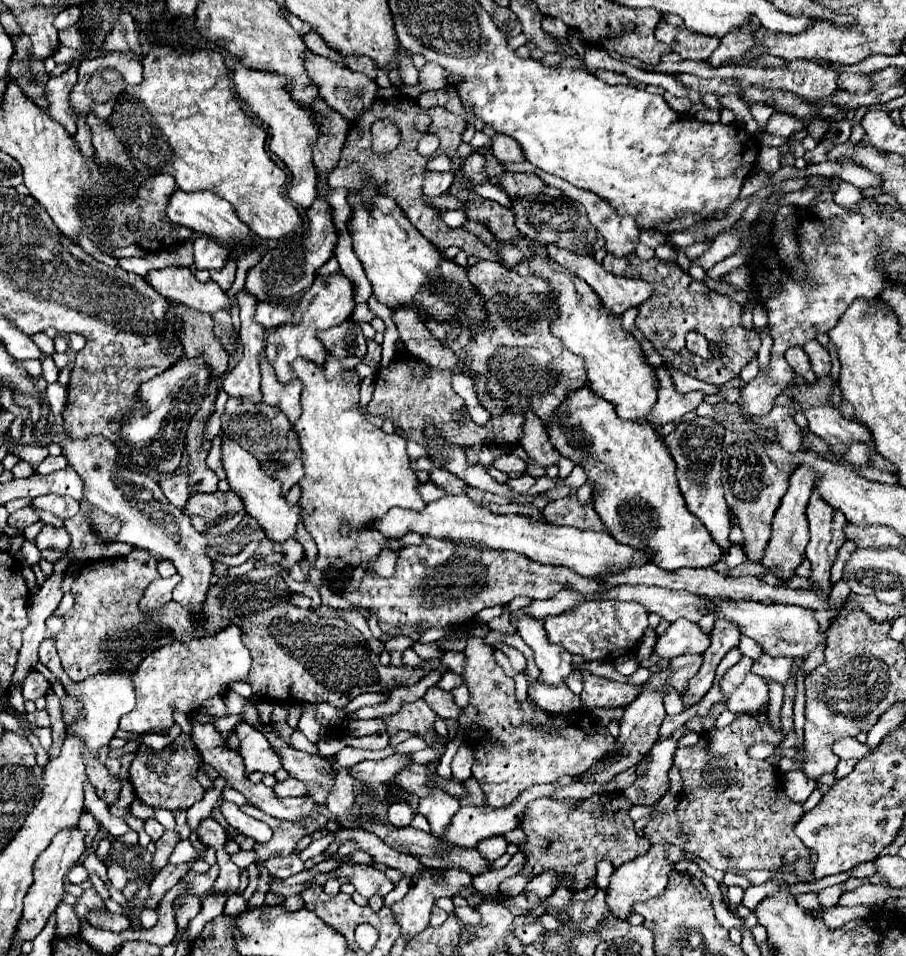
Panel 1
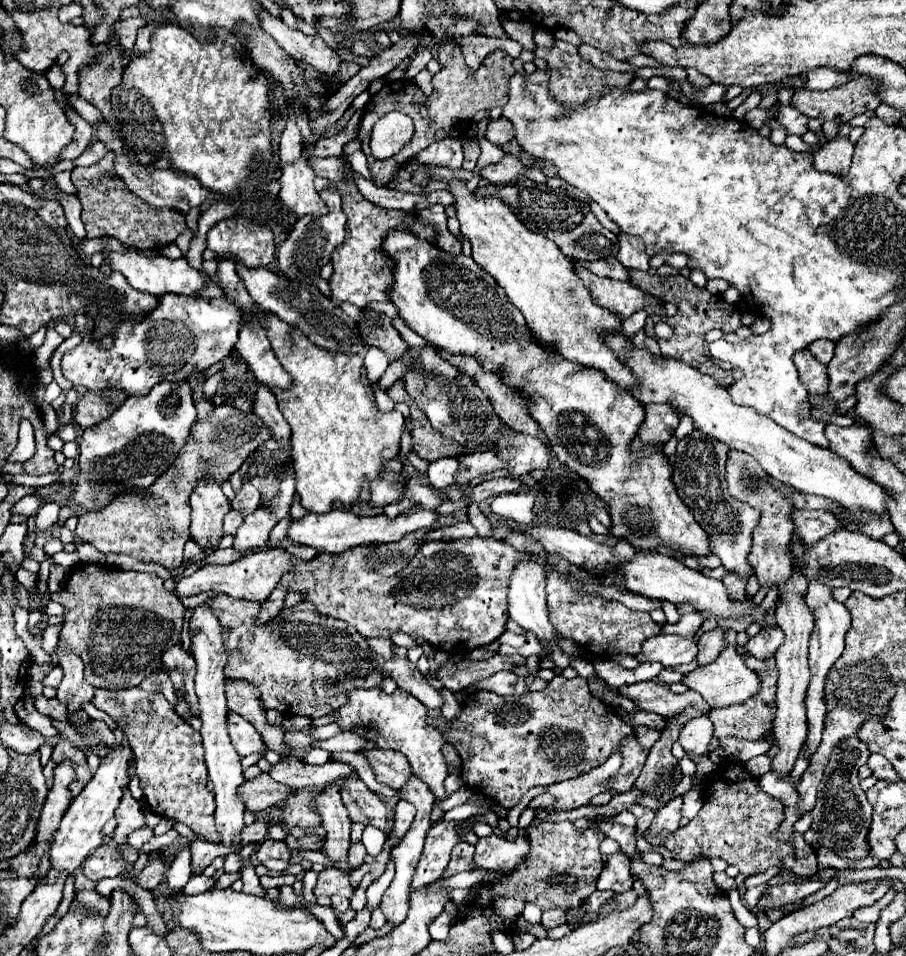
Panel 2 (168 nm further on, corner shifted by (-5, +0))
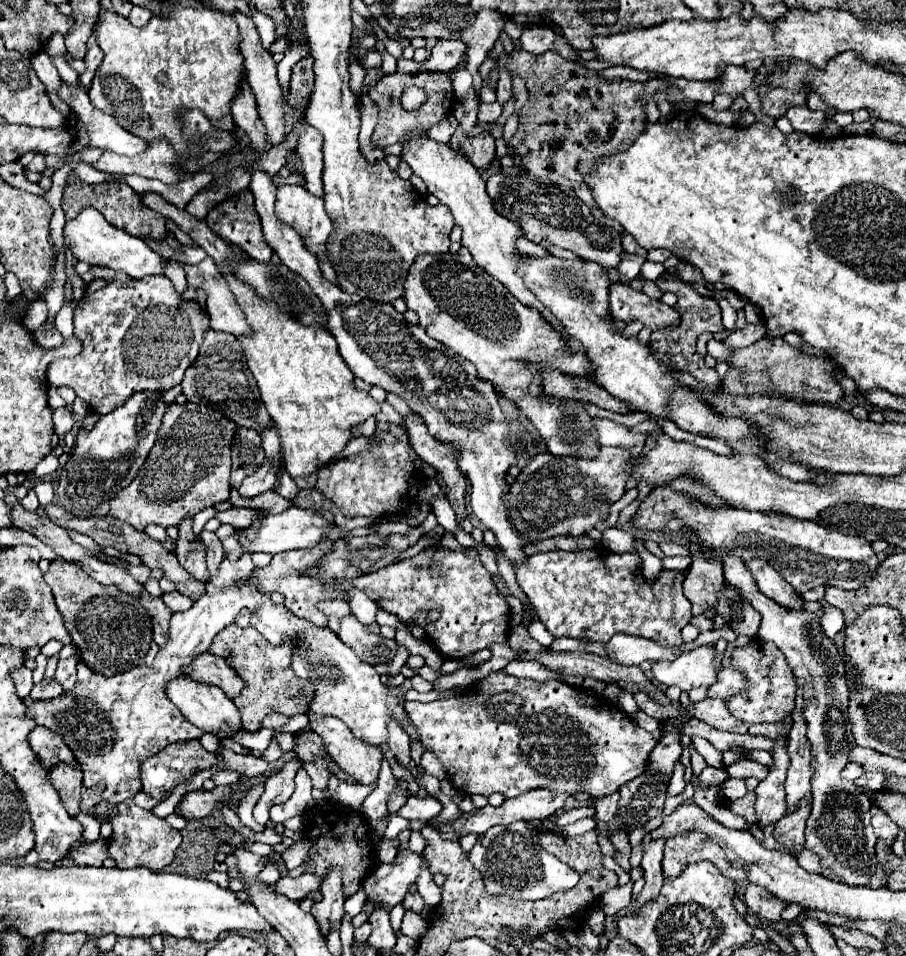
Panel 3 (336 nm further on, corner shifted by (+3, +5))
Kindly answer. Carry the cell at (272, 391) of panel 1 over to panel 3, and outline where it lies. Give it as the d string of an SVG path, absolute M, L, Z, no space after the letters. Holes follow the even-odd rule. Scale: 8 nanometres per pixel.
M206 256L196 266L184 266L188 288L200 288L206 292L206 310L210 316L210 326L234 336L252 334L248 330L244 312L236 304L234 294L230 292L224 276L218 272L216 262Z

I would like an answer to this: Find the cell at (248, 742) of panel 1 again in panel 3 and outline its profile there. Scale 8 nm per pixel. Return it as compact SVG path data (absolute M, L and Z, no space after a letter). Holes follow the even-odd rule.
M176 676L168 682L166 694L180 712L204 732L220 732L224 724L242 730L238 708L232 700L224 698L224 692L216 686L196 682L190 676Z

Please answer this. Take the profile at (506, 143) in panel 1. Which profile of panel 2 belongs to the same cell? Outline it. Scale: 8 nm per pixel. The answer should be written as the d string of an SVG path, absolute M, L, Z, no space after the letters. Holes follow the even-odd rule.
M500 117L500 119L488 123L484 137L486 137L490 143L494 143L494 145L504 147L506 143L510 143L510 141L514 139L514 127L512 127L512 123L510 123L508 119Z

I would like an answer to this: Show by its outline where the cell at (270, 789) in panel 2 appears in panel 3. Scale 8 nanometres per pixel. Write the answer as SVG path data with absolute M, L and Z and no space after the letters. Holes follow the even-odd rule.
M236 784L232 786L216 786L212 792L208 790L196 790L196 792L188 792L176 806L174 814L186 818L186 820L200 820L212 814L212 810L216 808L216 804L226 804L226 798L236 794L238 788Z

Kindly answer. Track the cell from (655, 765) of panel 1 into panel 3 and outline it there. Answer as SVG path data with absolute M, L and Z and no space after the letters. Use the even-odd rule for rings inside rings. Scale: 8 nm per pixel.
M652 840L644 846L644 858L642 858L642 868L644 868L644 888L638 896L634 896L632 900L632 908L626 912L628 914L636 914L636 910L640 910L640 906L652 902L652 898L656 898L656 894L660 894L660 886L664 884L664 874L662 874L662 850L664 850L664 840Z

